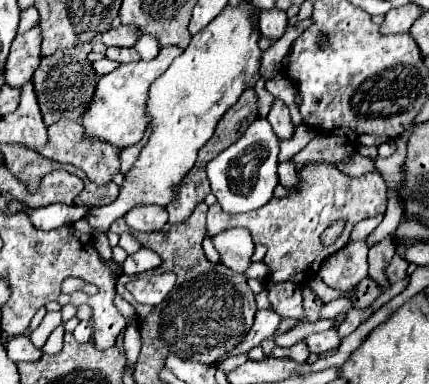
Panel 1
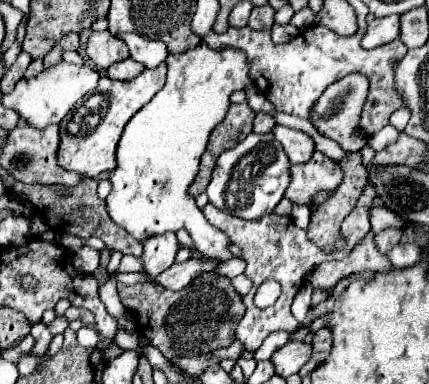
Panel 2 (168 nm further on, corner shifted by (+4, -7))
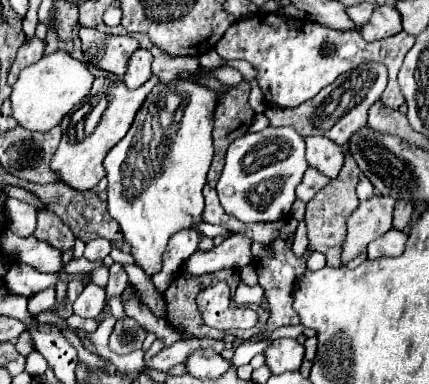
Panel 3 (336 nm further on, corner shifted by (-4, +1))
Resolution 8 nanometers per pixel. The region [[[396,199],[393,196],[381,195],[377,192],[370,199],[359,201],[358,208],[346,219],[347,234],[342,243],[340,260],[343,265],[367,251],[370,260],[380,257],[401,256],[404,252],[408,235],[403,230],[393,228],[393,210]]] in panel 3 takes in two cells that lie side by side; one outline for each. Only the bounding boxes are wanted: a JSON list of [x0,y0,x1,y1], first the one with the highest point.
[[342,192,396,265],[367,228,408,260]]

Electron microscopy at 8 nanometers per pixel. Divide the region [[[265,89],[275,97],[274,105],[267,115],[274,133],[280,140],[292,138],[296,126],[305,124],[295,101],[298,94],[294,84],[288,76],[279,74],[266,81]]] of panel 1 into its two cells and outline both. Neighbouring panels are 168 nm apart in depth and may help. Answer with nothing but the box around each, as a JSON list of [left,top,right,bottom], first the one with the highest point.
[[265,74,305,126],[267,98,296,140]]

